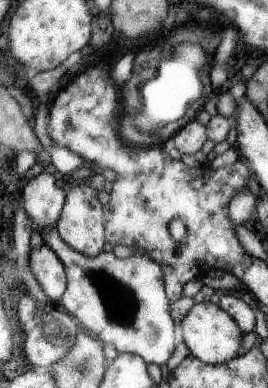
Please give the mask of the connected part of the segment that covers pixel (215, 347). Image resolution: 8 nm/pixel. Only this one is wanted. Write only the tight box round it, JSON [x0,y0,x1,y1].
[183,302,244,364]

